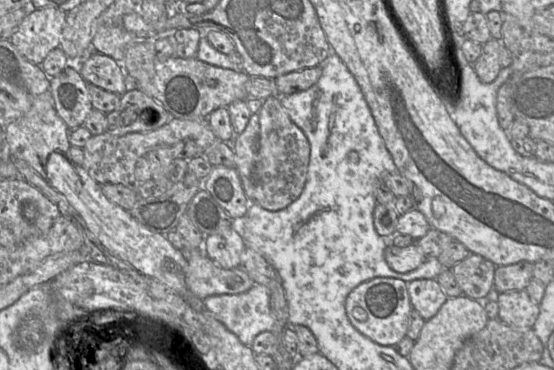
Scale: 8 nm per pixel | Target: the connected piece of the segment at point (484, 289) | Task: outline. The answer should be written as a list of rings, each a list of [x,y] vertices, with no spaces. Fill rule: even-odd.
[[[471,253],[455,264],[451,271],[463,295],[474,300],[485,300],[493,291],[496,267],[484,257]]]

